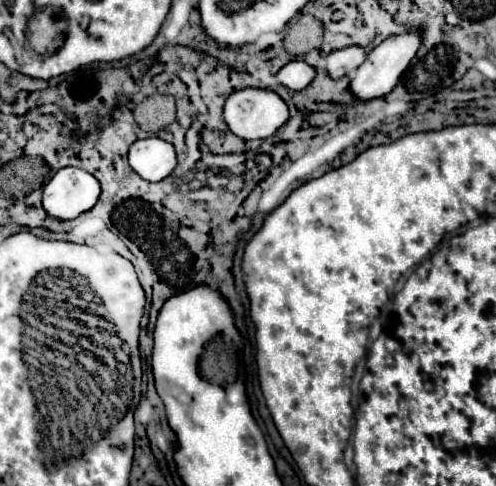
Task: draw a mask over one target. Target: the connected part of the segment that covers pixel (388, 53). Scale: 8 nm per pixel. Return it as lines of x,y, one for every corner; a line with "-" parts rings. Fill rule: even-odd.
420,29
406,31
406,33
398,33
398,35
392,35
392,37
384,39
374,51
368,53
366,61
364,61
364,63
358,67
358,71
354,73
352,83
350,83
352,93
354,93
360,101
368,101
368,99
382,97
382,95
390,93
390,91
394,89
394,85
398,83
398,77
404,73
404,69
408,67
408,63
414,59
414,55
416,55
416,51
420,49
420,45
422,45

